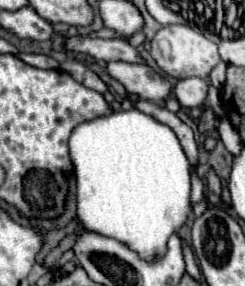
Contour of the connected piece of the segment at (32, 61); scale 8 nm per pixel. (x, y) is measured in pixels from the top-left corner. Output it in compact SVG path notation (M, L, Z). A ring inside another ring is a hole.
M20 53L16 56L24 63L40 69L59 69L59 63L49 55L41 53Z

